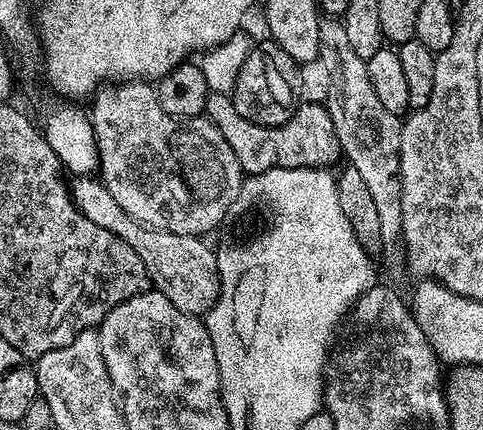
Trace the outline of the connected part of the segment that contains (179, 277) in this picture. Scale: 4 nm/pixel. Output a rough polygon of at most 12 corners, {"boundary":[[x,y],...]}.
{"boundary":[[101,180],[68,193],[84,219],[140,257],[172,307],[202,315],[218,263],[202,237],[139,225]]}

